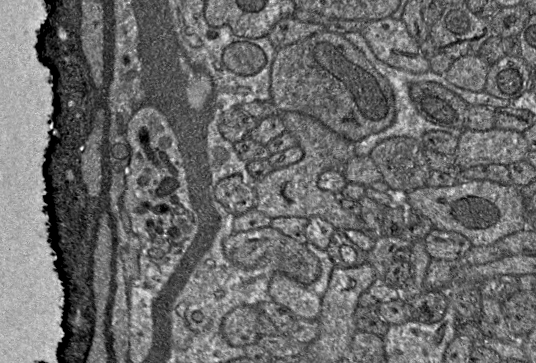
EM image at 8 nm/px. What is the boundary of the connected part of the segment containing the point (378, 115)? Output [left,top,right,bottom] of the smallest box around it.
[270,30,395,142]

